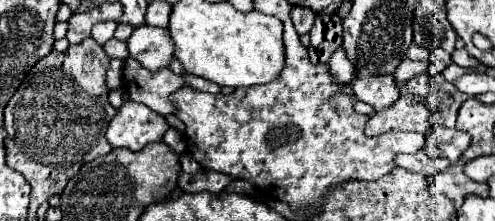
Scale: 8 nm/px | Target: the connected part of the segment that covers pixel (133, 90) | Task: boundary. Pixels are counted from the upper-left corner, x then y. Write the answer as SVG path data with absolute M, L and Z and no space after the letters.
M136 59L124 61L124 87L132 101L148 105L152 111L160 115L170 115L174 107L168 101L168 95L180 89L186 81L172 73L170 69L148 71Z

